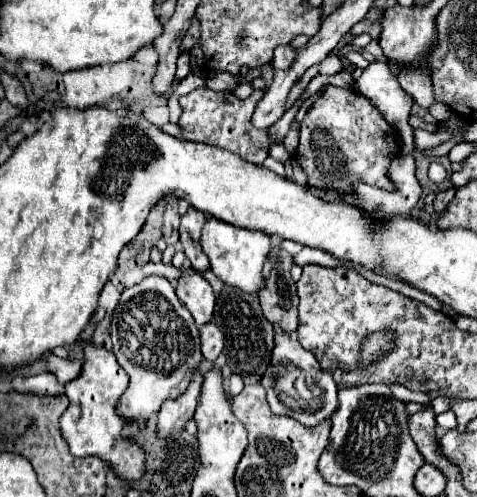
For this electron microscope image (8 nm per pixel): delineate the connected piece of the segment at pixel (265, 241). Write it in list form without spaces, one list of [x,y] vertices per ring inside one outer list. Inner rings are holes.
[[[210,216],[202,228],[200,238],[204,254],[210,258],[212,272],[226,284],[236,286],[244,292],[258,292],[262,288],[262,264],[270,250],[270,236],[262,234],[260,230],[246,230],[240,226],[230,226],[214,216]]]

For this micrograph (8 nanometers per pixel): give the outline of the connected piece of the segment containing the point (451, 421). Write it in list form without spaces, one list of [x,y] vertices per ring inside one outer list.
[[[446,410],[446,412],[438,414],[436,416],[436,424],[440,428],[444,428],[444,430],[454,430],[456,428],[456,416],[454,416],[454,412],[452,410]]]

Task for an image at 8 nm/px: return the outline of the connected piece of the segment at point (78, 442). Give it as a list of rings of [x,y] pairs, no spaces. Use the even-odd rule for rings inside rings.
[[[88,342],[84,348],[84,364],[80,376],[66,382],[66,396],[70,400],[70,406],[62,416],[60,428],[74,456],[92,456],[92,454],[100,456],[114,468],[114,472],[120,478],[138,480],[144,472],[144,452],[140,450],[140,446],[130,444],[130,440],[122,436],[122,428],[126,426],[126,422],[114,410],[126,386],[128,386],[128,374],[118,366],[112,350]]]

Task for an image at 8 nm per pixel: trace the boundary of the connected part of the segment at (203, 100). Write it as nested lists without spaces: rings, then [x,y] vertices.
[[[206,86],[196,88],[194,92],[190,92],[186,96],[180,96],[182,116],[180,116],[178,124],[182,128],[182,138],[230,150],[234,154],[240,154],[240,158],[260,166],[264,162],[264,158],[268,156],[268,148],[270,148],[266,130],[256,130],[250,124],[250,118],[254,114],[254,108],[260,98],[262,98],[262,90],[254,90],[252,96],[242,100],[234,92],[214,92]]]

